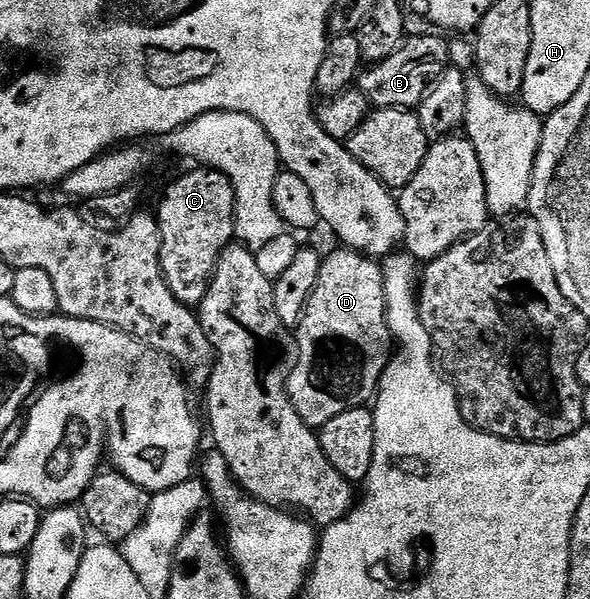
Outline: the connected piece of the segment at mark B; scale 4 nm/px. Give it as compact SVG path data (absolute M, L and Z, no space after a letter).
M410 35L386 60L370 64L358 75L355 84L374 109L407 108L416 109L430 84L445 73L450 67L448 43L440 35L413 36Z

